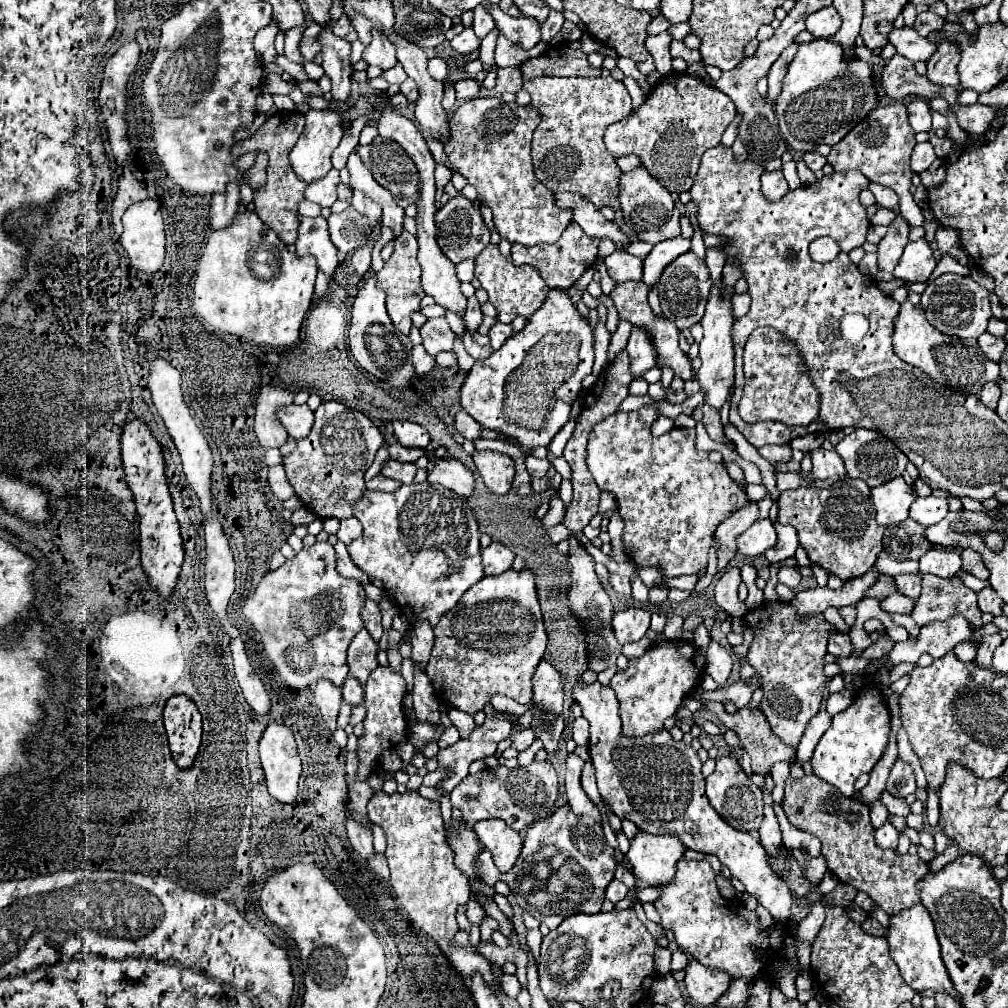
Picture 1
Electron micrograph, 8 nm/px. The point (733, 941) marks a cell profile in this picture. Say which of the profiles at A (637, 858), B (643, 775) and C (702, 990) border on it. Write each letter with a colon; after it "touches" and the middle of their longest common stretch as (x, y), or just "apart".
A: touches (674, 873)
B: touches (781, 921)
C: touches (713, 967)

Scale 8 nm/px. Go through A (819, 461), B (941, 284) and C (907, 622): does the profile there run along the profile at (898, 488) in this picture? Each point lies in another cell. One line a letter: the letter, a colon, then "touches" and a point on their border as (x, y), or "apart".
A: apart
B: apart
C: apart

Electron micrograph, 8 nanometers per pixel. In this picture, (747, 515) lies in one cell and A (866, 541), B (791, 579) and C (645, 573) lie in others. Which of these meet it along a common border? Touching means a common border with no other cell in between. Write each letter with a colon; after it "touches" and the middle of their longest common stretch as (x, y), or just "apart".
A: apart
B: apart
C: apart

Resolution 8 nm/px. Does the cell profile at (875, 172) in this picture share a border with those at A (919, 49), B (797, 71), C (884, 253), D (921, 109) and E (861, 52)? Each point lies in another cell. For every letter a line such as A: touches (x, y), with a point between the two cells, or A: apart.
A: apart
B: touches (852, 127)
C: touches (905, 219)
D: touches (908, 119)
E: apart

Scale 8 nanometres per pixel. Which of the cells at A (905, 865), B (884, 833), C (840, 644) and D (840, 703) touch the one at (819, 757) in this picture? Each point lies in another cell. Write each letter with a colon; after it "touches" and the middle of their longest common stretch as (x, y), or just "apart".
A: touches (832, 786)
B: apart
C: apart
D: touches (845, 708)

